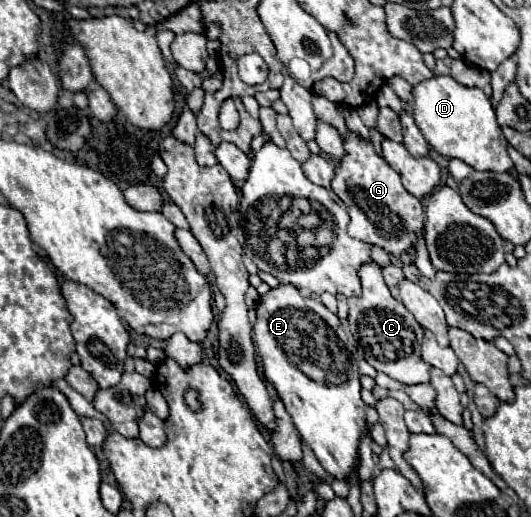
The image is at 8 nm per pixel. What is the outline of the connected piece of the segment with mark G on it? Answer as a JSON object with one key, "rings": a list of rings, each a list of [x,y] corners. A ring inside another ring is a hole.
{"rings":[[[347,133],[343,147],[345,155],[335,171],[331,189],[345,203],[351,217],[349,235],[369,245],[383,247],[393,257],[401,257],[401,253],[407,253],[415,247],[417,237],[423,233],[425,211],[421,201],[403,187],[399,175],[385,163],[381,155],[377,155],[369,139],[359,139],[355,133]]]}

